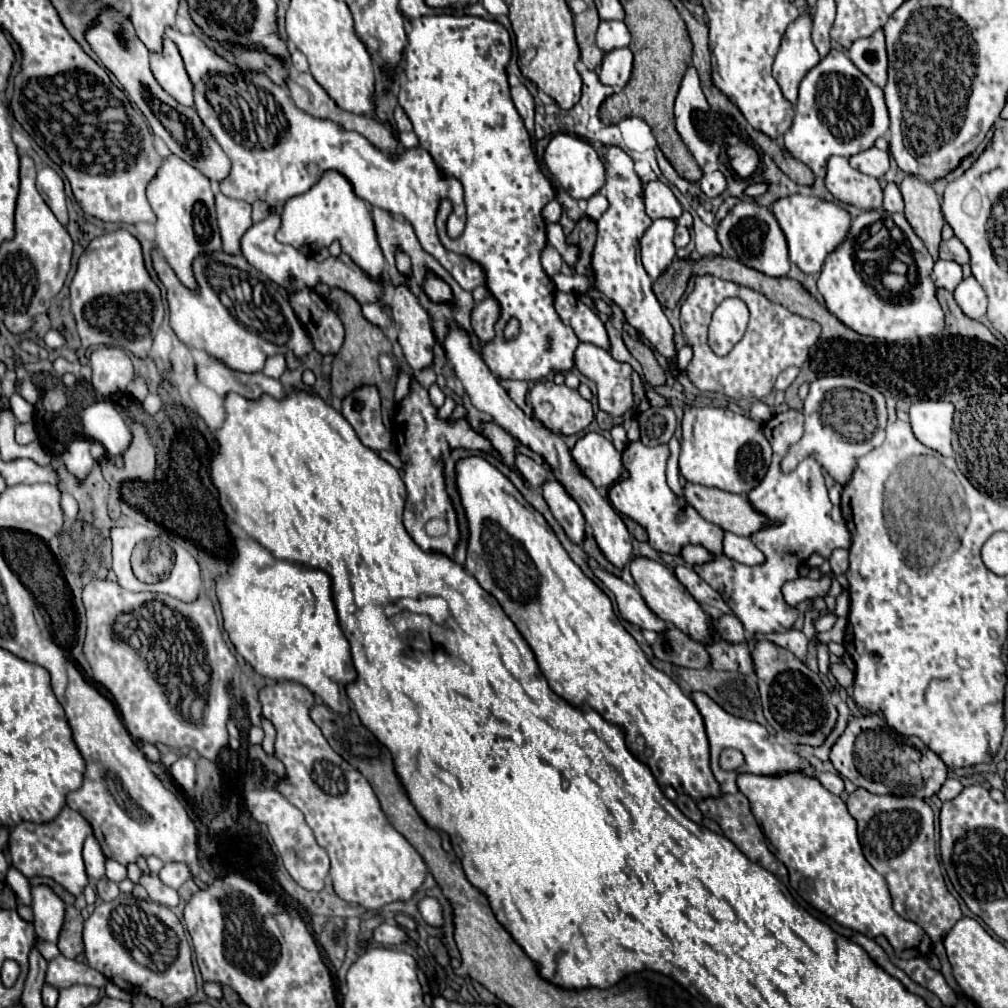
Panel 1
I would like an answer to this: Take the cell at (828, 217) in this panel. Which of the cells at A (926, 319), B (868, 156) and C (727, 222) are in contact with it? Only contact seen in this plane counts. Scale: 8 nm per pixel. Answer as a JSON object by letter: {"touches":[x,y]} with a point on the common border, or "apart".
{"A":{"touches":[836,247]},"B":"apart","C":{"touches":[782,234]}}

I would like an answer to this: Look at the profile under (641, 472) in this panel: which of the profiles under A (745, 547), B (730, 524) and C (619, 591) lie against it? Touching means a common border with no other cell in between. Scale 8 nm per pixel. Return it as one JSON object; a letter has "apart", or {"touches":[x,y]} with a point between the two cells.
{"A":{"touches":[722,541]},"B":{"touches":[702,516]},"C":"apart"}

